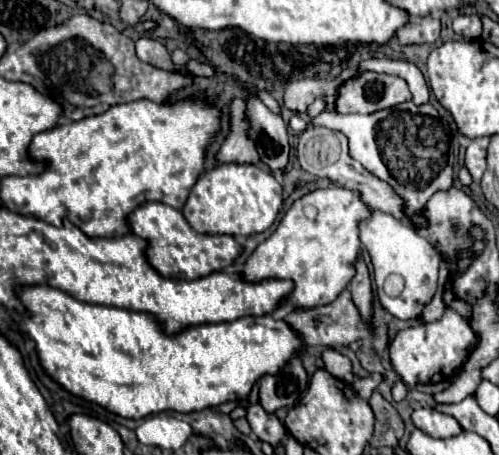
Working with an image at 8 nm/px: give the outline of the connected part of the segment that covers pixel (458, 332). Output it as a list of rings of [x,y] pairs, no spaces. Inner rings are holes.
[[[449,310],[445,316],[437,322],[423,322],[411,328],[405,328],[397,332],[389,346],[389,356],[395,372],[401,376],[401,380],[409,386],[415,384],[427,384],[427,382],[441,382],[451,380],[453,374],[467,362],[469,350],[479,342],[479,336],[457,316],[457,312]]]

